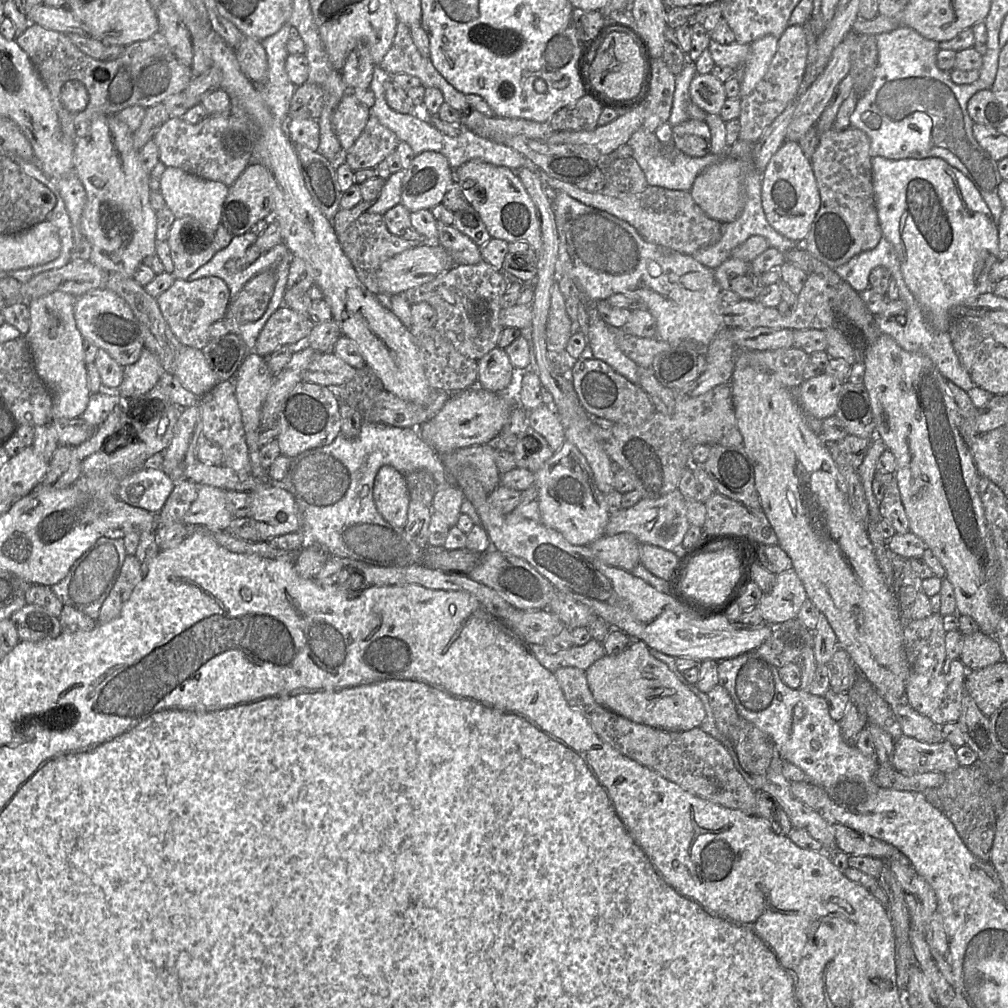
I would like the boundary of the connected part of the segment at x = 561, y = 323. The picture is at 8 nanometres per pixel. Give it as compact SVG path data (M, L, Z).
M554 271L554 275L556 280L554 281L551 289L551 302L550 308L548 313L547 325L546 325L546 345L549 351L559 351L565 349L566 344L571 336L571 320L568 317L565 309L565 298L563 297L562 293L560 292L559 280L556 277L556 271Z

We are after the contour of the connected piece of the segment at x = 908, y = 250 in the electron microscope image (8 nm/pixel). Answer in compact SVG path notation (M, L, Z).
M875 156L872 157L871 163L875 204L882 237L893 246L907 288L919 304L931 328L937 332L948 332L954 319L953 312L955 309L963 304L972 302L982 294L993 292L990 272L993 265L998 261L999 251L998 226L994 221L993 215L975 185L961 171L941 158L889 160L882 156Z

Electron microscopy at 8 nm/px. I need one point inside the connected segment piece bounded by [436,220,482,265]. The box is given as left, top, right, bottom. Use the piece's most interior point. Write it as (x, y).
(463, 250)

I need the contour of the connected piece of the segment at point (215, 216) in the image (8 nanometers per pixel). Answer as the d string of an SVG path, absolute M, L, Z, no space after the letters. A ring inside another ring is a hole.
M166 167L160 177L160 193L175 218L194 218L213 231L221 222L222 207L228 189L229 186L221 182L200 178L176 167Z

